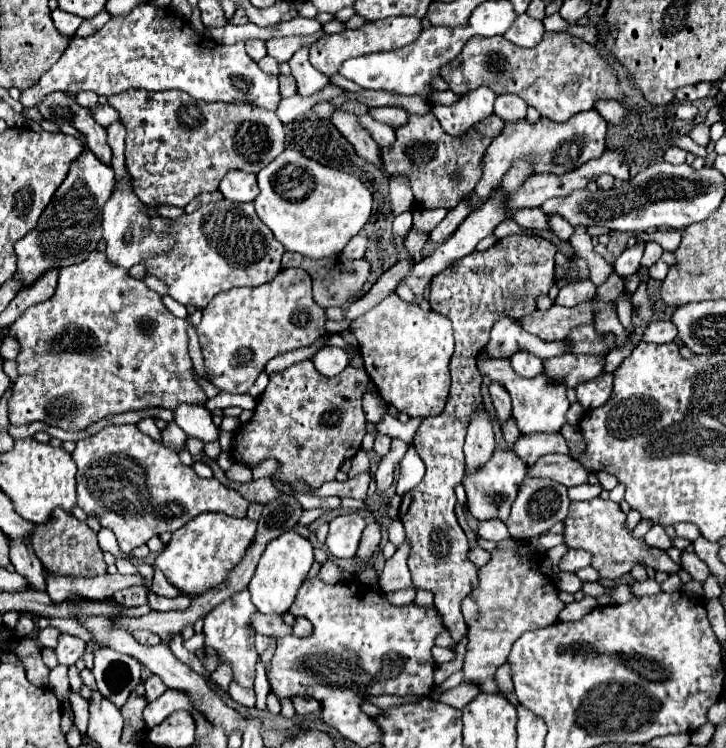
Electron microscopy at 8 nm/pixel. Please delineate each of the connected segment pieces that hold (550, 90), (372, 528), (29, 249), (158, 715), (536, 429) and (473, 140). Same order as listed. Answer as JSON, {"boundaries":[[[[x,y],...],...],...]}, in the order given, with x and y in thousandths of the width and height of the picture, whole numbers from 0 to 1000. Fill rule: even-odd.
{"boundaries":[[[[751,43],[745,56],[734,64],[709,61],[707,56],[696,53],[693,48],[649,51],[640,59],[640,64],[635,67],[635,72],[618,88],[613,88],[607,102],[618,110],[621,120],[629,128],[640,128],[652,120],[657,120],[660,115],[671,115],[682,126],[712,126],[715,131],[720,131],[726,136],[726,142],[734,142],[748,158],[756,158],[762,163],[781,163],[795,150],[817,147],[820,136],[825,136],[825,134],[858,134],[858,126],[853,120],[850,94],[836,80],[828,78],[828,72],[822,70],[820,61],[803,56],[795,48],[787,48],[784,43]]],[[[508,698],[506,706],[500,709],[500,719],[492,735],[492,746],[497,746],[500,751],[506,751],[511,746],[511,741],[517,738],[517,733],[525,725],[525,703],[519,698]]],[[[114,203],[106,217],[101,217],[92,238],[79,251],[67,275],[59,281],[51,302],[29,321],[21,324],[23,340],[23,369],[29,382],[43,382],[67,361],[84,361],[109,353],[123,337],[134,332],[139,321],[142,275],[153,265],[158,249],[158,230],[153,222],[136,217],[131,206]]],[[[230,922],[213,939],[205,939],[200,944],[197,949],[200,976],[208,976],[211,971],[222,968],[238,952],[260,949],[260,947],[266,947],[266,941],[260,939],[260,933],[255,933],[255,928],[249,928],[247,922]]],[[[663,481],[660,484],[660,497],[665,503],[674,503],[679,511],[687,511],[696,516],[696,521],[704,529],[707,537],[707,559],[718,575],[718,580],[742,580],[742,578],[770,578],[773,570],[781,564],[778,551],[784,548],[781,537],[781,521],[778,516],[759,513],[751,500],[742,500],[742,505],[718,505],[707,500],[707,492],[701,481]]],[[[596,150],[583,155],[563,152],[561,166],[544,174],[547,187],[539,195],[525,198],[528,227],[533,235],[561,235],[577,275],[621,281],[635,270],[635,265],[640,265],[640,259],[646,259],[646,254],[652,254],[663,235],[663,211],[679,184],[690,179],[693,168],[696,166],[679,152],[679,158],[674,158],[674,163],[663,163],[652,179],[643,179],[640,184],[618,184],[618,179],[607,174]],[[624,235],[629,235],[632,243],[624,243]]]]}

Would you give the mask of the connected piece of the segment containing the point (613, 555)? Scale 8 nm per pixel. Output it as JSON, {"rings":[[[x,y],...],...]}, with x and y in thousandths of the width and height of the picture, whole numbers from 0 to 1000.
{"rings":[[[817,666],[809,671],[787,671],[784,687],[778,693],[775,725],[781,727],[781,733],[814,738],[814,757],[833,775],[850,775],[853,770],[864,767],[875,754],[897,757],[905,765],[921,765],[921,767],[935,765],[935,757],[921,746],[916,735],[897,733],[886,722],[872,719],[866,709],[861,709],[861,687],[855,684],[853,674],[842,668]]]}

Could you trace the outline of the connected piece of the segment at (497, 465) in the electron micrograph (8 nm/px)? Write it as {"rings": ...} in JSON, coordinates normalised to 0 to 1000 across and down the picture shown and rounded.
{"rings":[[[682,602],[676,618],[671,618],[657,634],[649,634],[638,650],[646,668],[646,682],[657,695],[690,695],[701,693],[701,679],[712,666],[715,650],[723,639],[723,620],[707,602]]]}

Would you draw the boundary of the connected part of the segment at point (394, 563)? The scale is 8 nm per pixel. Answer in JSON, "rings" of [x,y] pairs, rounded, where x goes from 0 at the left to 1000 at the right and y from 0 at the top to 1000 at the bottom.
{"rings":[[[558,722],[547,738],[530,751],[522,783],[528,791],[544,791],[555,786],[566,786],[566,770],[561,762],[561,746],[563,746],[563,722]]]}

